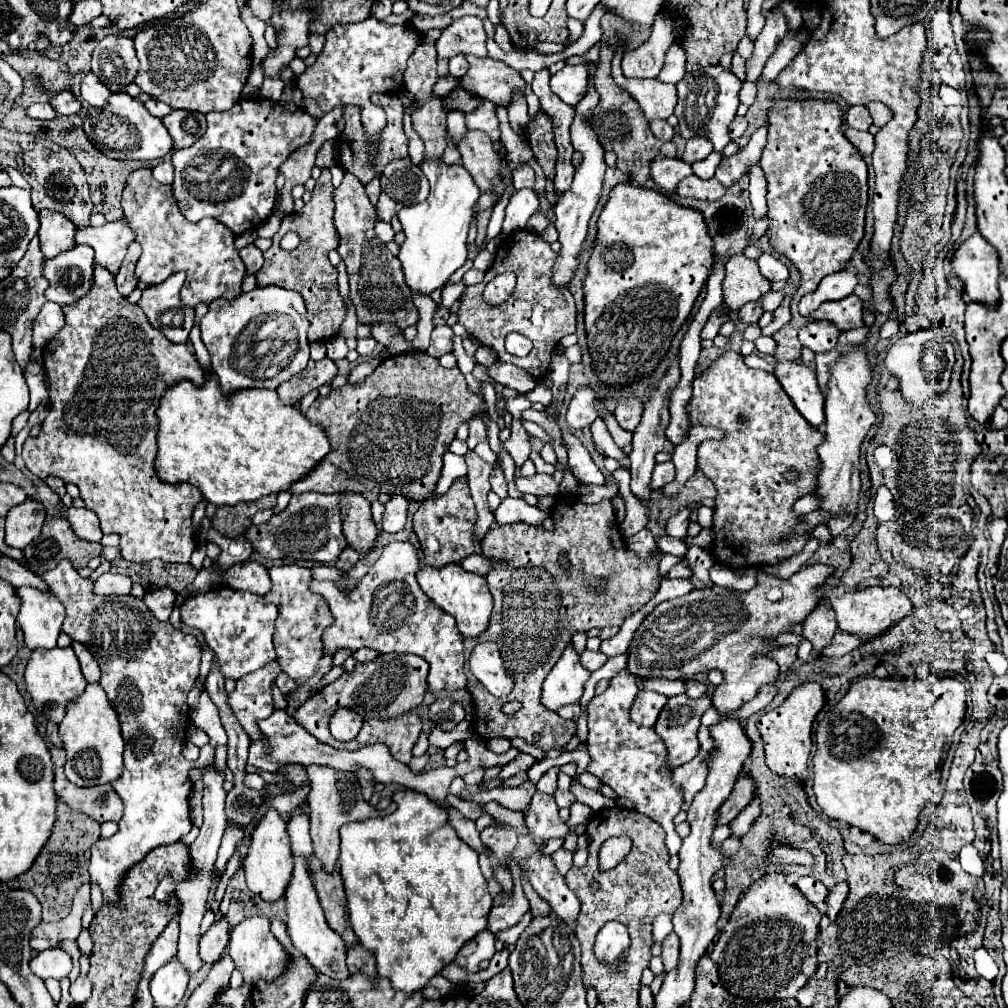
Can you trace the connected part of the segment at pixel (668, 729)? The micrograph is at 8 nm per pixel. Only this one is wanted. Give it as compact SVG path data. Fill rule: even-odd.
M676 695L670 697L666 707L662 709L658 721L656 721L656 733L664 739L668 753L670 753L670 767L678 767L688 763L690 759L696 757L696 753L700 751L700 743L698 743L698 727L700 727L700 717L704 715L704 711L710 707L710 697L700 697L700 699L690 699L688 695Z

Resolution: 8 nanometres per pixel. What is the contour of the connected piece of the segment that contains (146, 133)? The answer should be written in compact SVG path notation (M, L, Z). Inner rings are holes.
M112 93L104 107L90 107L82 127L86 131L86 137L90 137L90 143L94 143L98 151L112 159L118 157L118 149L112 147L122 147L120 149L122 159L140 159L140 161L156 161L162 159L168 151L172 151L172 137L162 125L162 121L150 115L146 107L140 101L132 99L128 93Z

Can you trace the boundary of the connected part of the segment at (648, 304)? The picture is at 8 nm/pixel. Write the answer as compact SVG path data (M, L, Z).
M628 183L612 189L598 219L598 237L588 261L588 277L584 279L584 301L588 301L588 315L584 309L588 347L596 375L604 385L624 389L656 369L670 349L674 335L690 315L692 305L712 271L712 247L714 241L710 241L710 233L706 233L706 221L696 209L682 207L656 189Z

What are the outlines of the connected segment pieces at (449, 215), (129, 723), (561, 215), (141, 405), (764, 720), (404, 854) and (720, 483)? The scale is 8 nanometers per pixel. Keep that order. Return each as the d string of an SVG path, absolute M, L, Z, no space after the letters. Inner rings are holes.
M426 159L420 169L430 181L430 195L424 203L400 209L398 217L406 233L406 241L400 247L398 259L408 289L412 293L430 295L432 291L442 289L450 275L466 263L466 237L480 189L462 165L444 165L442 161Z
M60 561L54 569L42 573L42 581L66 607L66 619L62 629L74 641L88 645L90 653L98 661L102 669L100 685L118 713L118 719L122 725L122 737L126 741L124 771L118 777L118 781L112 781L114 791L124 801L124 815L118 823L118 833L114 833L108 839L98 839L92 845L90 849L92 855L88 865L90 879L102 887L104 899L108 903L118 903L120 895L116 889L122 877L126 875L126 869L142 861L146 853L150 853L158 845L176 843L180 837L184 837L192 829L192 823L188 817L190 815L188 795L192 789L192 783L188 781L188 771L192 769L192 763L182 757L182 741L186 741L186 729L188 729L186 697L194 687L194 679L198 677L200 647L192 635L176 631L170 623L160 623L150 613L150 609L146 609L142 599L136 599L132 595L122 595L122 597L94 595L92 579L80 577L78 571L70 565L70 561Z
M586 63L588 69L590 69L590 91L588 95L576 105L576 117L574 117L574 123L572 123L572 145L576 151L580 151L584 155L584 161L582 165L576 169L574 173L574 181L572 181L572 187L558 199L556 207L554 207L554 215L556 215L556 221L554 221L554 227L558 229L558 241L562 245L560 253L558 253L558 259L556 259L556 265L554 265L554 287L568 287L570 281L574 279L576 275L576 269L578 269L578 257L580 257L580 251L582 251L582 243L586 239L586 233L588 233L588 221L598 205L598 199L600 199L600 189L602 189L602 179L604 179L604 171L606 171L606 163L604 163L604 147L598 143L596 139L596 133L588 121L588 117L592 115L596 103L598 103L598 93L594 91L594 69L596 65L594 63Z
M100 265L94 267L94 285L88 291L86 297L78 299L74 305L64 305L62 307L66 325L50 339L50 343L44 347L44 373L50 385L50 411L48 417L42 423L42 433L38 437L28 437L22 449L22 459L24 465L30 473L34 473L40 479L46 479L48 475L60 477L66 483L74 483L80 489L80 497L86 503L86 509L94 511L100 519L100 529L102 533L116 533L120 535L120 551L122 557L126 561L134 561L134 563L146 563L152 559L162 559L166 563L188 563L190 555L196 547L196 539L194 539L194 527L192 527L192 511L196 507L196 503L202 499L202 493L188 483L182 485L170 485L166 481L158 479L158 473L154 473L154 457L158 453L158 445L156 445L156 431L158 431L158 419L156 419L156 409L160 405L162 393L166 389L170 389L170 385L176 385L178 381L190 381L194 383L194 387L204 383L204 371L200 369L194 353L188 351L188 347L184 343L172 343L168 341L158 329L154 329L150 325L150 321L146 319L144 311L138 305L128 303L126 297L122 297L116 291L116 283L114 283L114 275L106 269L102 269Z
M806 683L796 687L790 697L774 711L768 711L760 717L758 729L764 739L766 765L772 773L786 777L796 783L804 783L808 777L808 755L812 749L812 723L820 709L824 707L824 691L818 683Z
M396 791L394 793L394 803L398 805L394 813L386 815L386 817L376 817L376 819L366 819L366 821L358 821L358 823L346 823L340 829L340 873L344 879L344 889L346 889L346 897L348 897L348 911L350 911L350 923L352 929L358 937L358 941L376 957L378 963L378 975L380 977L388 977L392 981L392 987L396 991L404 991L404 993L414 993L414 991L422 991L426 987L426 983L438 975L448 963L452 963L458 955L458 951L472 941L480 931L488 929L488 921L486 915L492 909L492 895L488 897L488 887L486 887L486 879L480 871L478 865L478 853L474 849L470 849L450 827L448 823L448 813L446 809L438 807L436 803L432 803L424 793L416 793L416 791Z
M726 351L722 357L714 361L714 365L694 379L692 383L692 399L688 403L690 421L704 427L718 427L726 431L724 441L706 439L698 447L698 467L704 471L708 479L714 481L718 495L716 495L716 509L714 509L714 547L712 557L716 563L724 567L738 569L738 567L762 567L766 563L780 563L796 555L802 545L810 537L792 537L792 531L798 523L792 505L812 493L816 487L816 471L820 467L820 459L816 447L824 441L824 433L810 427L804 417L796 411L790 397L774 377L774 373L762 369L750 369L744 365L742 355L734 351ZM796 471L798 479L788 481L786 473Z

